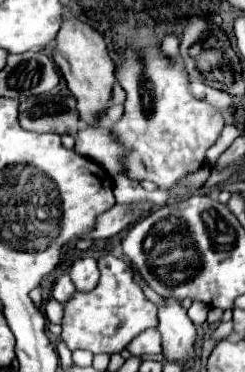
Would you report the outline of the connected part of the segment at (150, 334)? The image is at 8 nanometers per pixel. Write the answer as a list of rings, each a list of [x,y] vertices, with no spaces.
[[[156,328],[146,329],[136,339],[132,339],[132,343],[128,345],[128,351],[133,356],[155,356],[162,353],[159,331]]]

